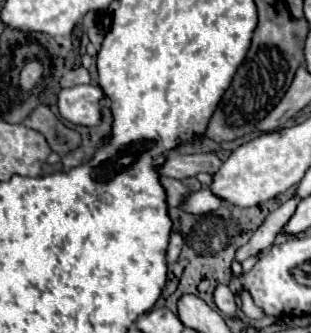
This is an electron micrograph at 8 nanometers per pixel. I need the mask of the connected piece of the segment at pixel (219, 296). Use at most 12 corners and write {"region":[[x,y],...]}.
{"region":[[216,287],[214,303],[222,315],[236,317],[236,295]]}

